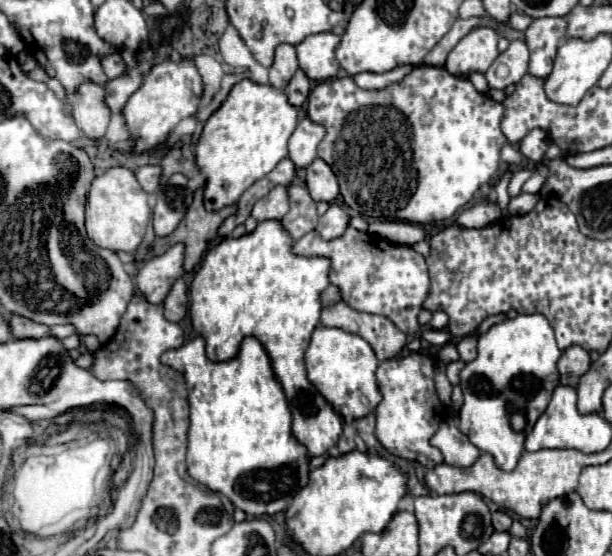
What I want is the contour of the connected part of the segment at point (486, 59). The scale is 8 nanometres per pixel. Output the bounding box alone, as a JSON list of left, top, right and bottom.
[445,28,499,76]

